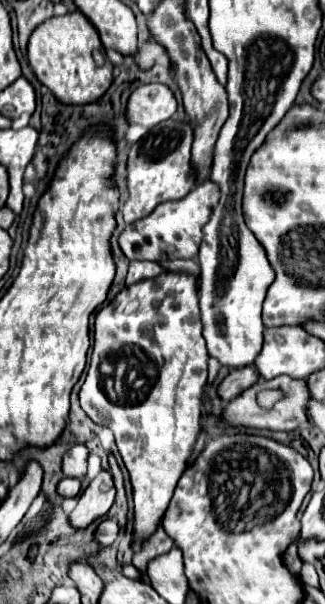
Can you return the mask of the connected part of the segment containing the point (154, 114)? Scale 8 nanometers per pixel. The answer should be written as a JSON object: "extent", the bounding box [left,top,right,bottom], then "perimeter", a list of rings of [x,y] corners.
{"extent":[126,84,176,126],"perimeter":[[[144,84],[130,94],[126,114],[130,124],[156,126],[162,120],[172,118],[176,112],[176,98],[164,84]]]}

